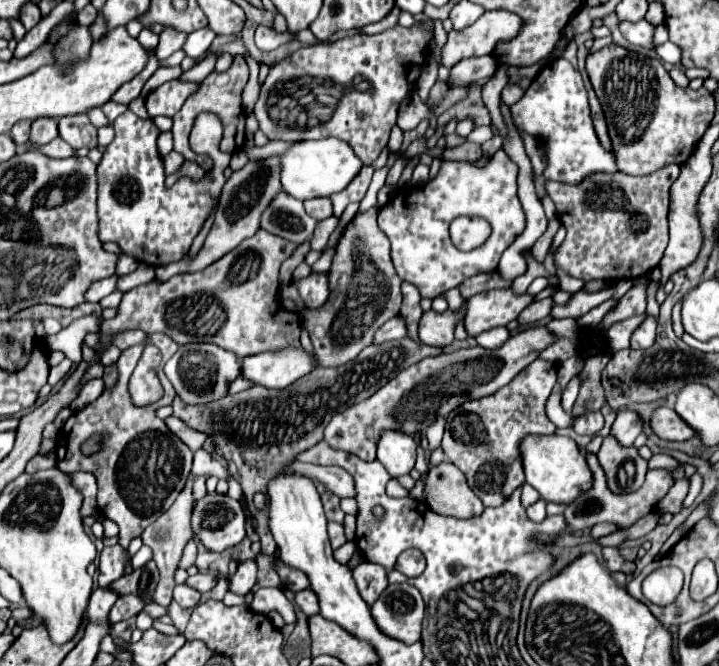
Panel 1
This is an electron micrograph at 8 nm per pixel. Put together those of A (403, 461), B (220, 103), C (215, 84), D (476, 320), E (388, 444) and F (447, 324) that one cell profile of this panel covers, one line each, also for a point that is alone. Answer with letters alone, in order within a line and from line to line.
A E
B C
D
F

